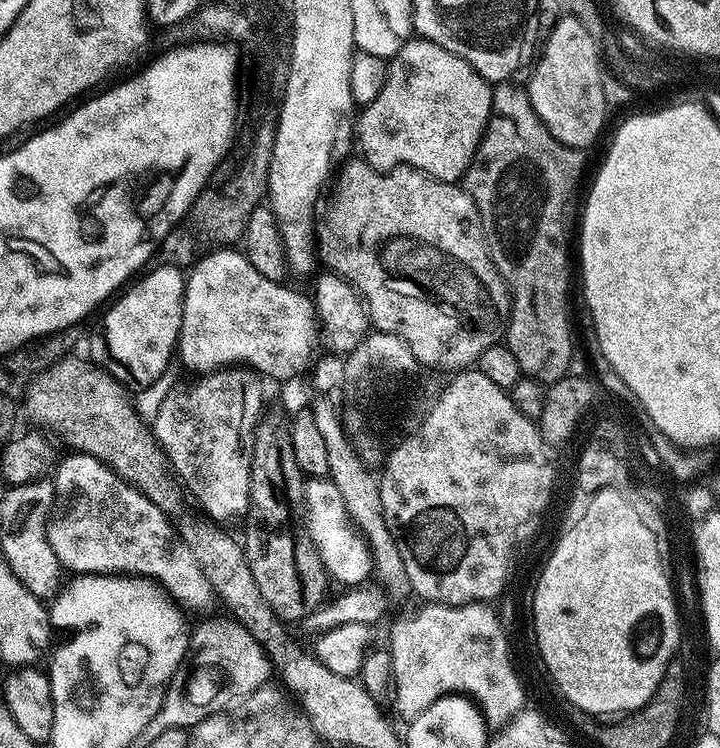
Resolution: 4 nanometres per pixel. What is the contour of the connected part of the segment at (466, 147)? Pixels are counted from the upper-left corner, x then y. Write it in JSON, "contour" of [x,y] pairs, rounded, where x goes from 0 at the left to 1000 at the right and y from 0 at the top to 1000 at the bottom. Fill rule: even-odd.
{"contour":[[[568,51],[553,66],[550,74],[543,76],[542,84],[539,86],[539,103],[525,126],[525,131],[511,134],[508,139],[511,142],[511,205],[508,205],[511,221],[521,230],[542,230],[546,225],[560,222],[564,225],[578,225],[582,230],[590,230],[594,235],[600,235],[603,239],[613,241],[621,246],[643,242],[644,231],[656,221],[656,214],[661,209],[664,195],[668,187],[672,186],[672,172],[678,170],[678,163],[683,159],[683,120],[685,114],[679,108],[668,104],[653,88],[653,83],[647,83],[642,78],[625,72],[625,67],[608,61],[600,53]]]}

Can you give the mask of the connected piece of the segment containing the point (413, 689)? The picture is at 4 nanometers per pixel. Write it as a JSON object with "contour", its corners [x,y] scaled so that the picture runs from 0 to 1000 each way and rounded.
{"contour":[[[590,806],[589,813],[579,816],[574,824],[561,824],[544,840],[544,846],[539,850],[539,866],[544,870],[544,893],[542,892],[542,909],[549,917],[550,913],[550,952],[556,957],[563,957],[563,964],[572,964],[586,949],[592,949],[597,941],[601,941],[607,933],[624,928],[636,930],[649,930],[657,941],[665,947],[667,953],[672,956],[674,968],[685,975],[693,976],[701,968],[707,968],[719,953],[729,951],[731,924],[721,905],[717,904],[715,893],[711,889],[711,874],[700,877],[700,850],[689,845],[689,829],[683,829],[683,818],[672,818],[672,813],[644,813],[639,807],[597,807]]]}

